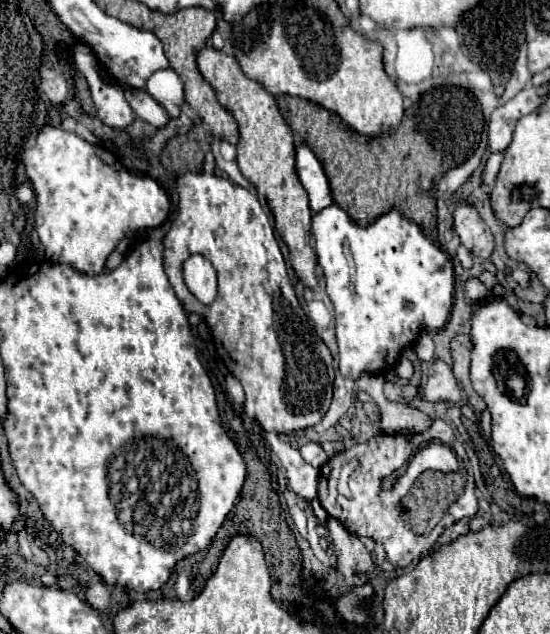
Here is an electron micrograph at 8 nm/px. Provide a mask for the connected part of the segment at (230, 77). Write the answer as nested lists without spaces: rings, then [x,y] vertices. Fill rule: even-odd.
[[[205,47],[199,51],[197,67],[203,79],[215,89],[217,101],[235,117],[239,125],[239,143],[237,143],[237,163],[243,177],[255,185],[257,193],[267,199],[267,205],[275,217],[275,229],[283,237],[289,247],[291,265],[297,277],[305,287],[315,289],[315,265],[317,257],[311,247],[311,209],[305,189],[301,187],[295,173],[295,141],[291,129],[285,125],[275,99],[271,93],[263,89],[257,81],[249,79],[235,57],[217,51],[213,47]]]

